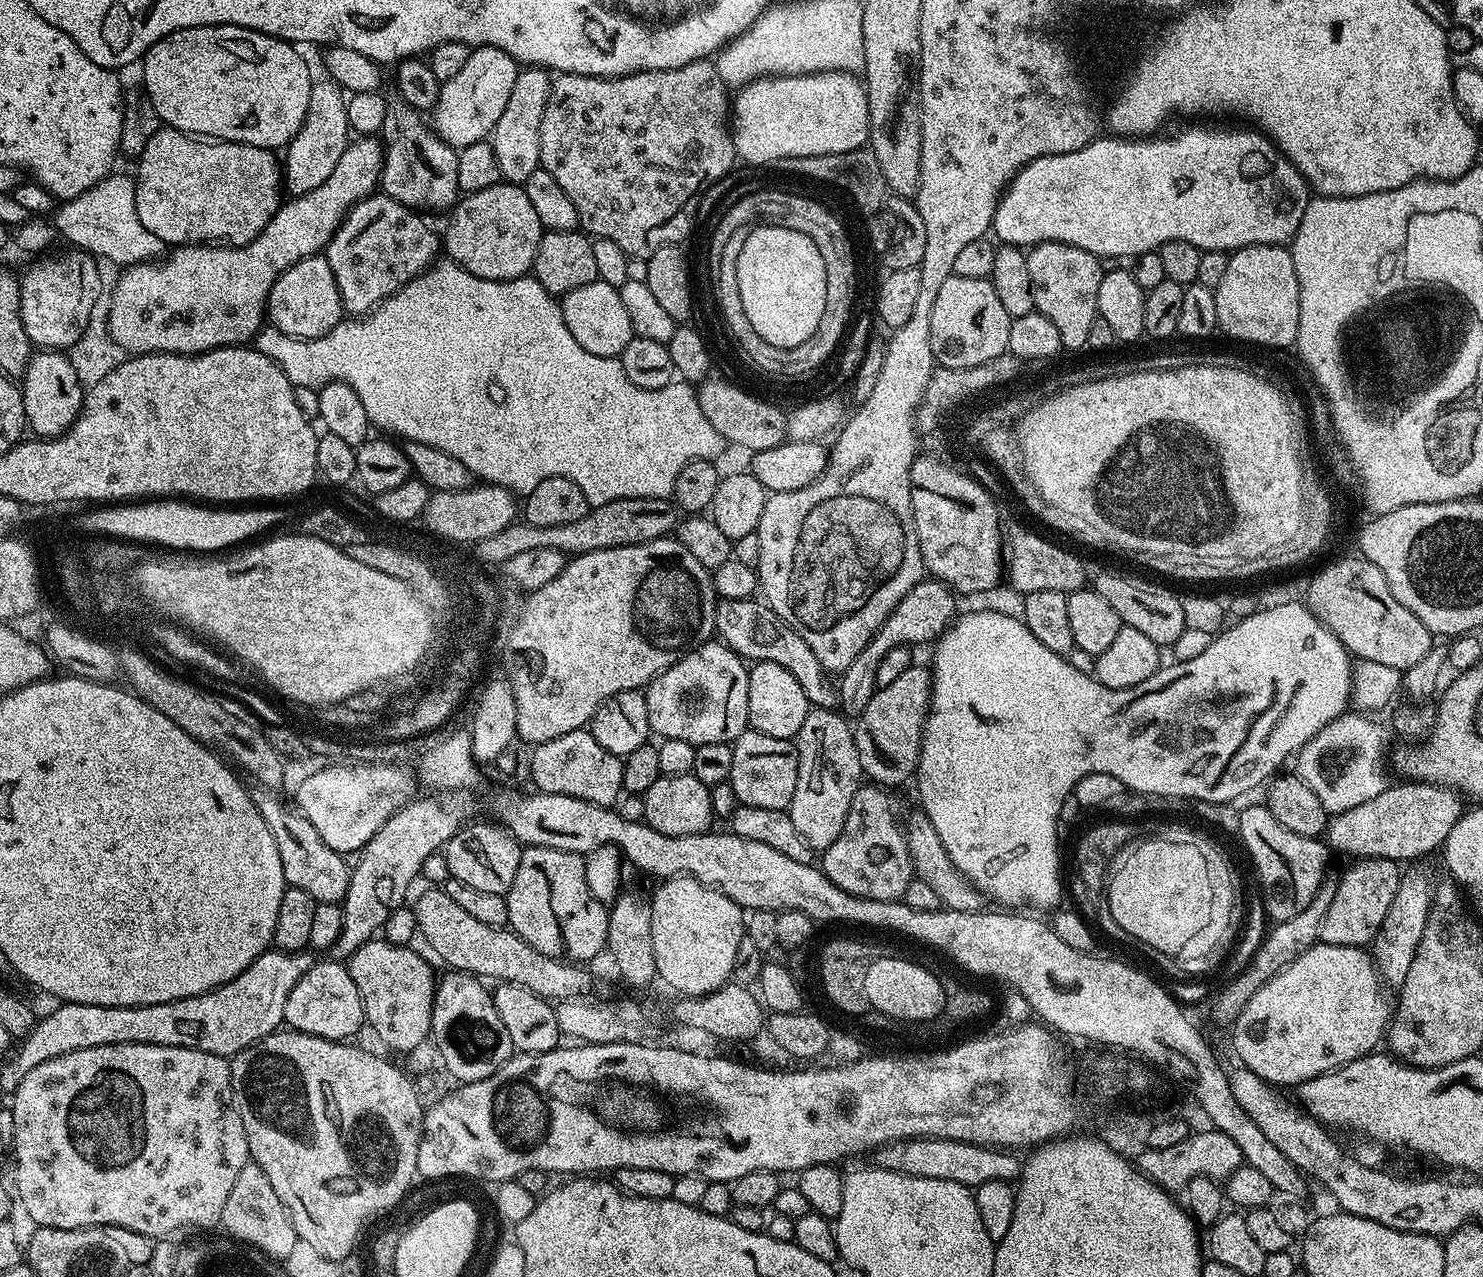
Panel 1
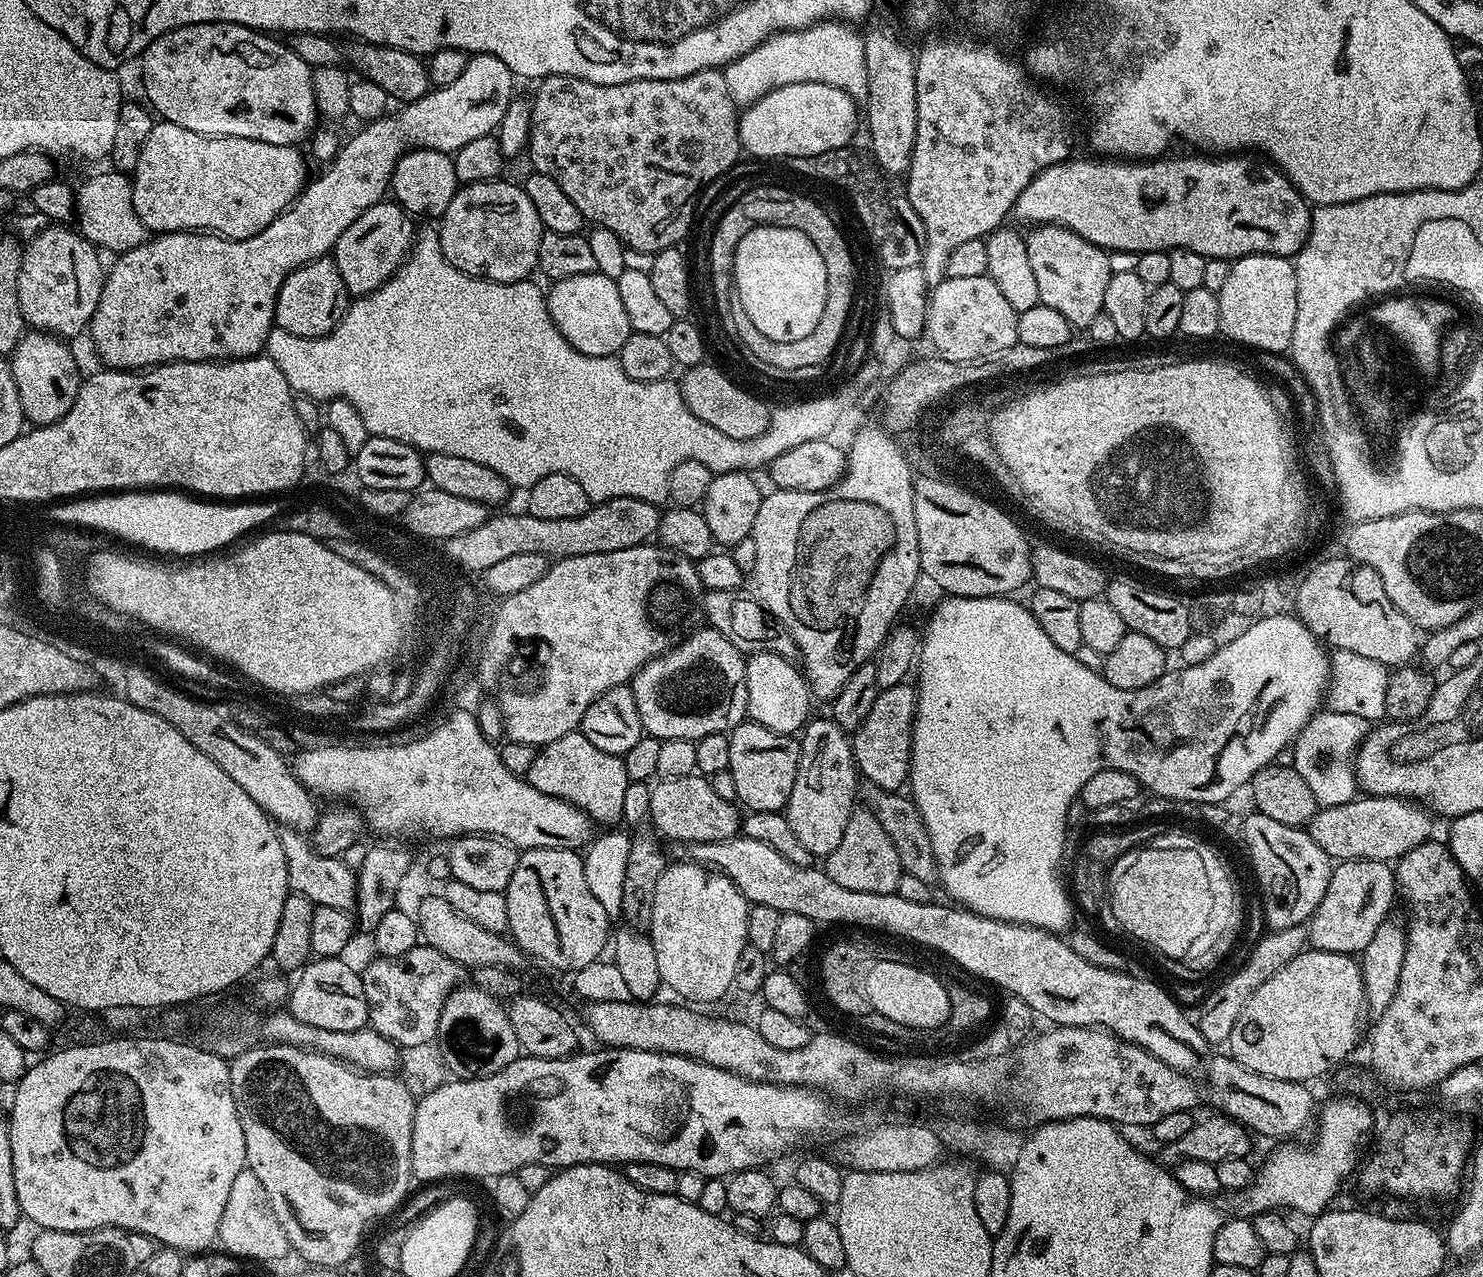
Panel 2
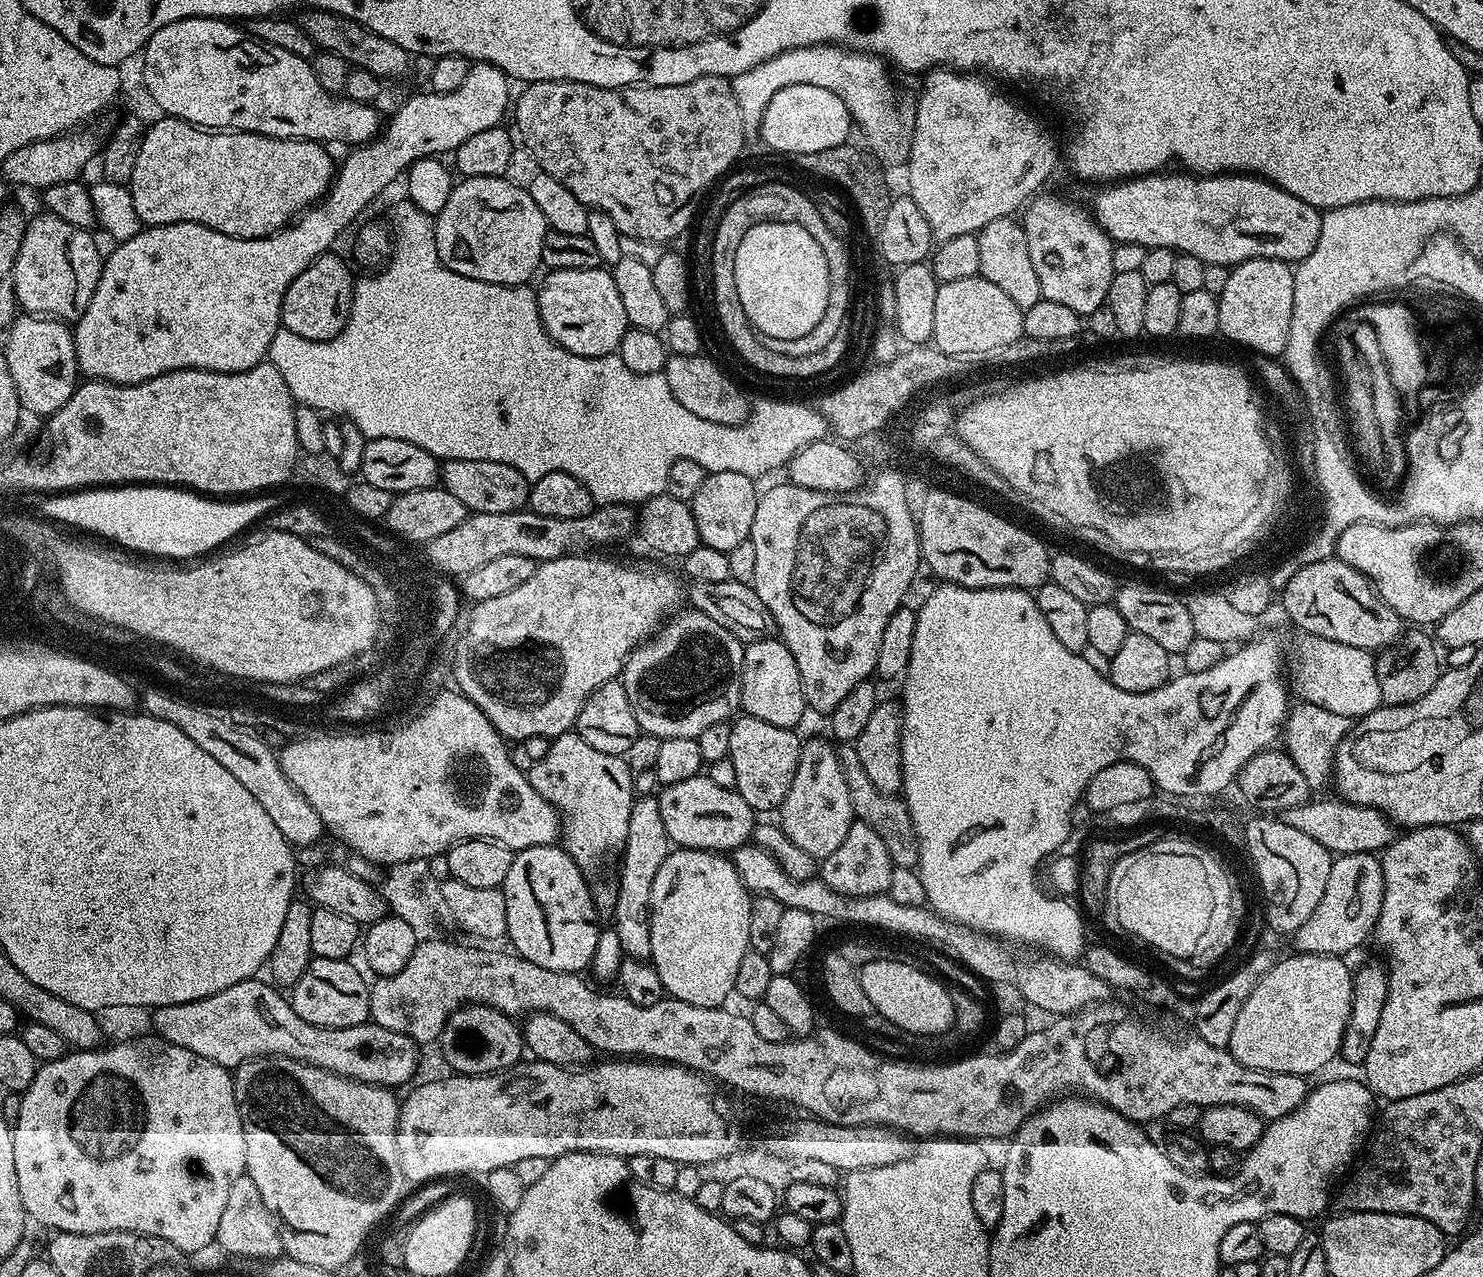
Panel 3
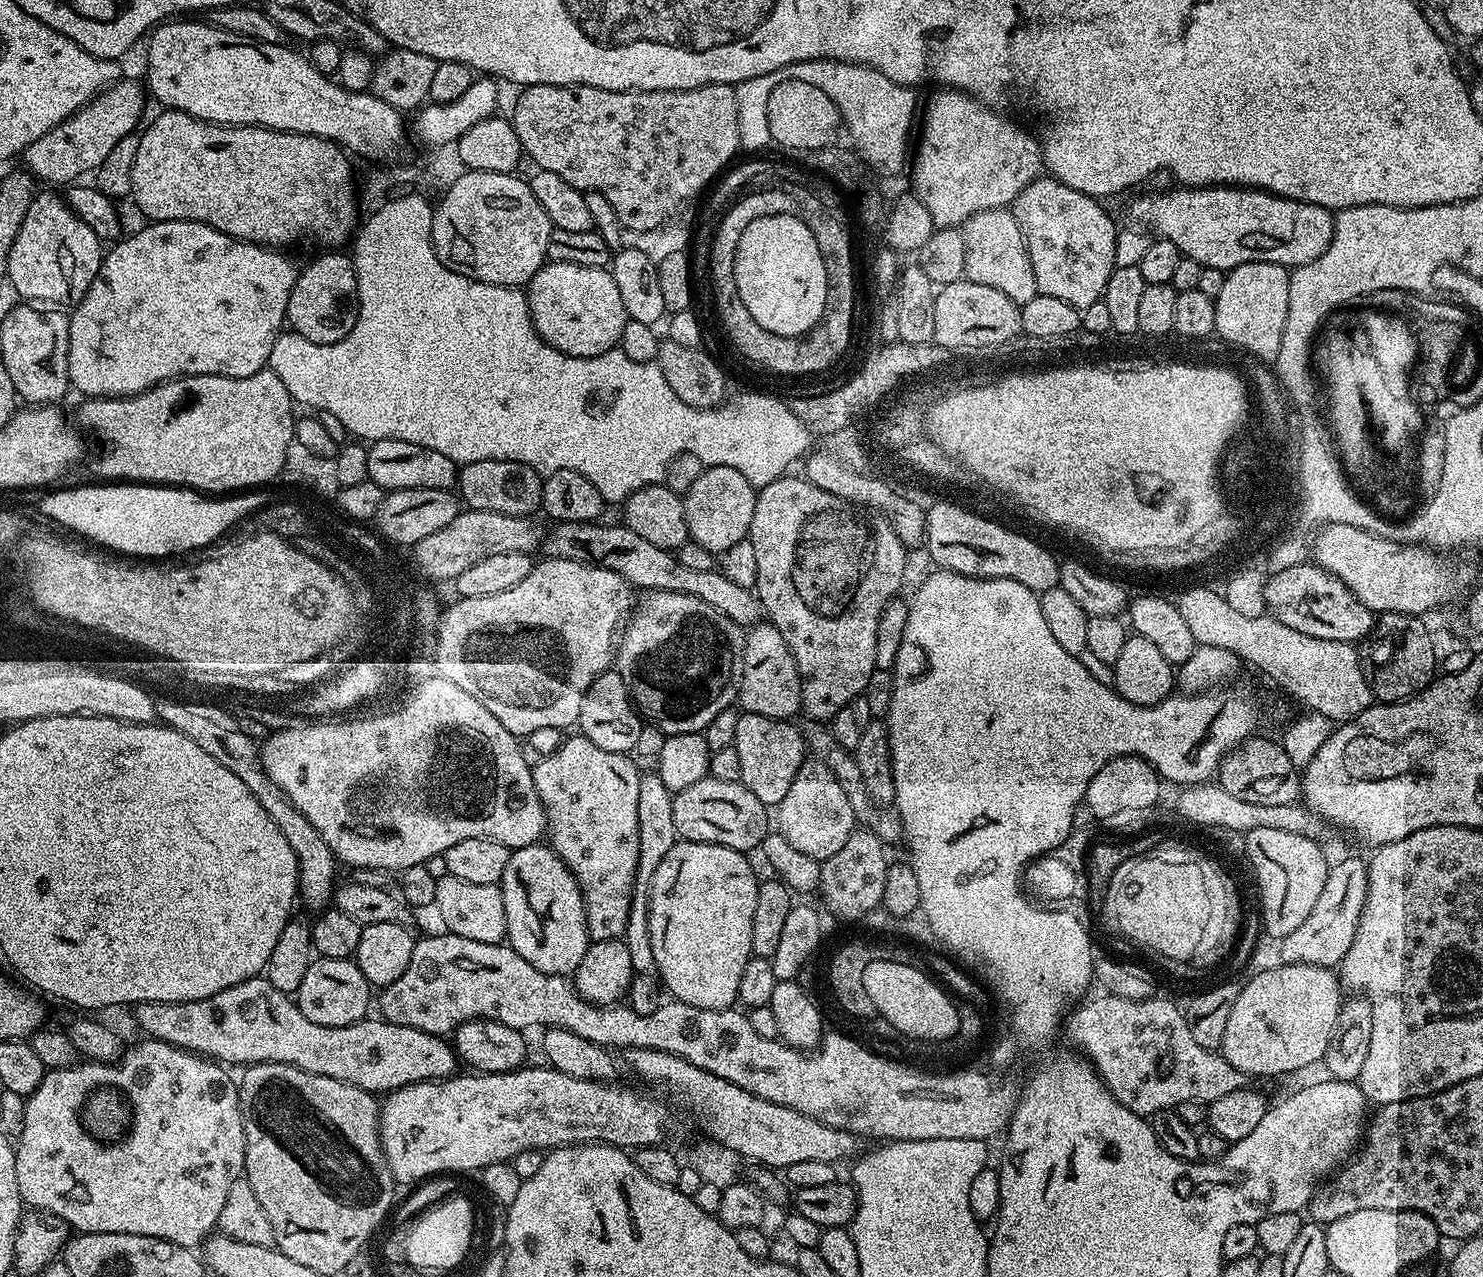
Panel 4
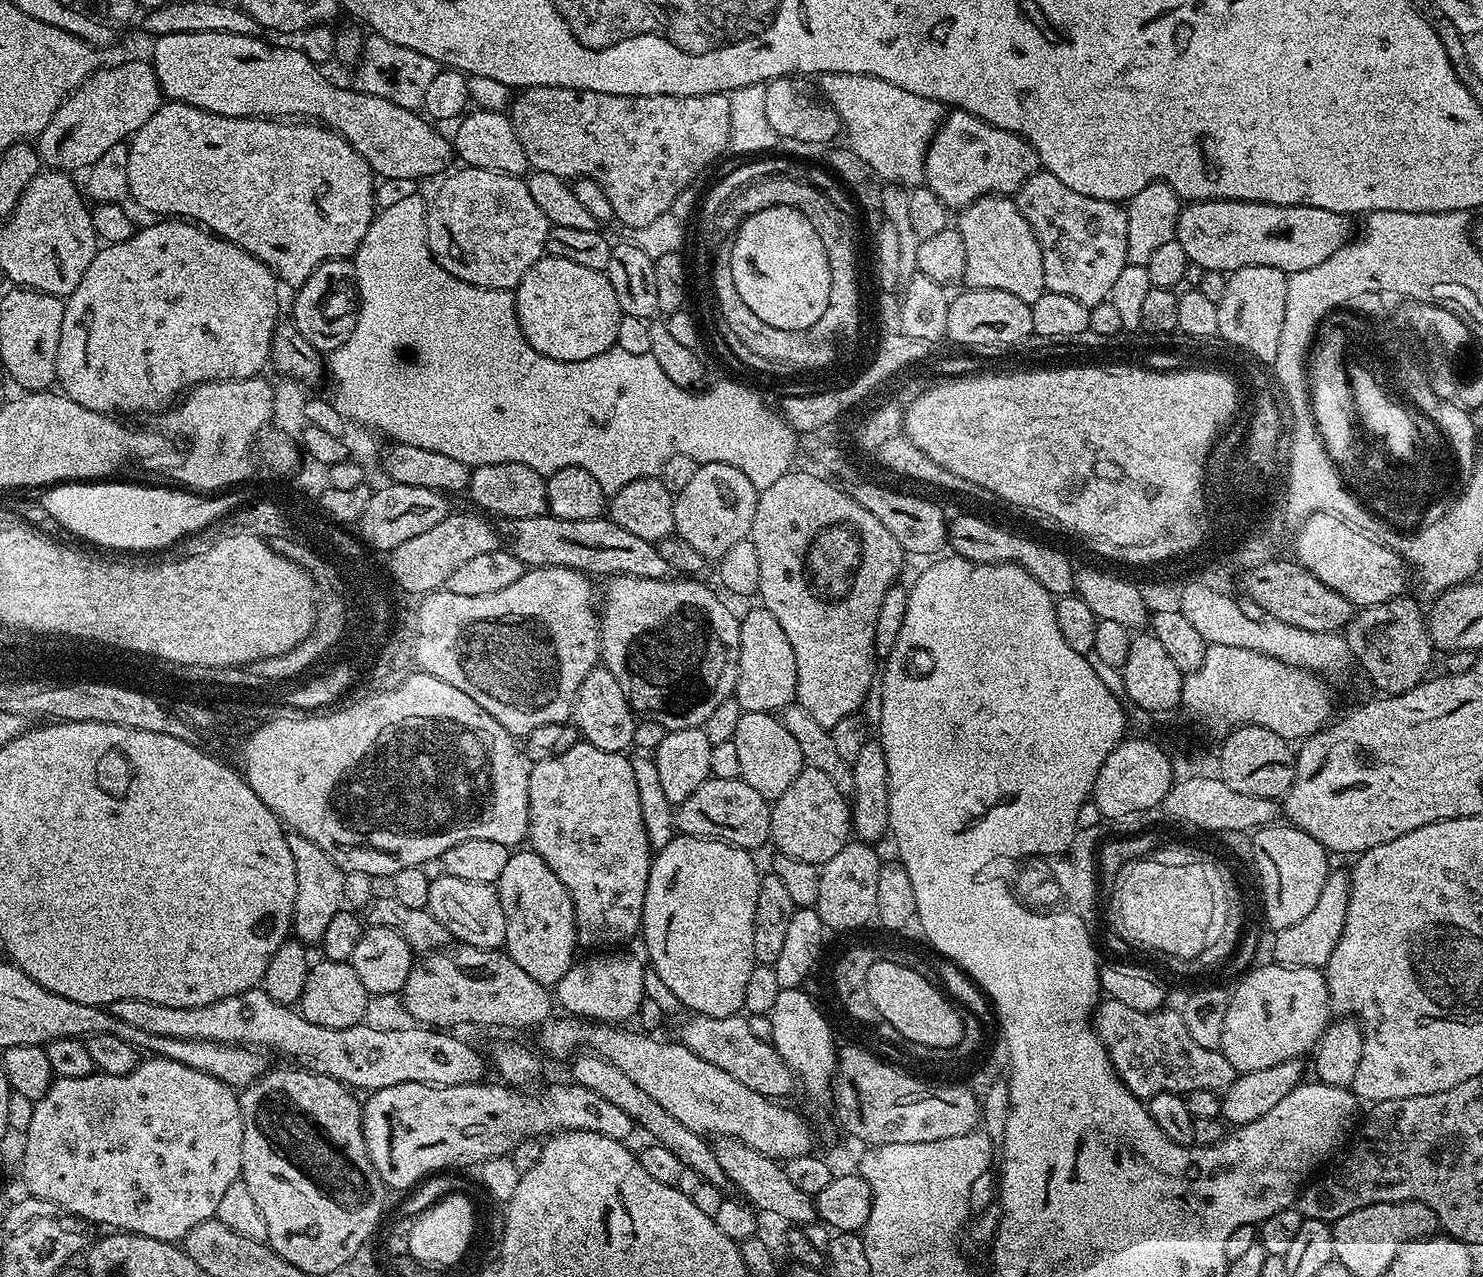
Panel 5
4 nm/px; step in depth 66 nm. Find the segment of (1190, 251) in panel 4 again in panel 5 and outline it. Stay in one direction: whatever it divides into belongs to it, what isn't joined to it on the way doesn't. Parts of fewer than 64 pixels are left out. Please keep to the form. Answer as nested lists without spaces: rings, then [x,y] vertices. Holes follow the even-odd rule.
[[[1198,200],[1188,202],[1180,209],[1175,239],[1186,250],[1191,263],[1202,266],[1206,272],[1231,274],[1246,266],[1274,266],[1285,274],[1322,266],[1353,235],[1352,224],[1342,212],[1331,212],[1301,204],[1259,204],[1249,200]]]

